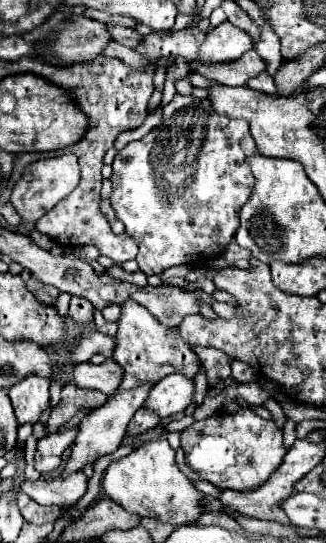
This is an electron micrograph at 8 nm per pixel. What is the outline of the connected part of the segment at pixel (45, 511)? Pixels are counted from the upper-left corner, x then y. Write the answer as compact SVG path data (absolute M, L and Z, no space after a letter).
M16 493L16 505L24 517L24 521L28 523L54 523L60 515L62 515L62 507L42 507L36 501L32 501L30 497L26 497L26 493Z

